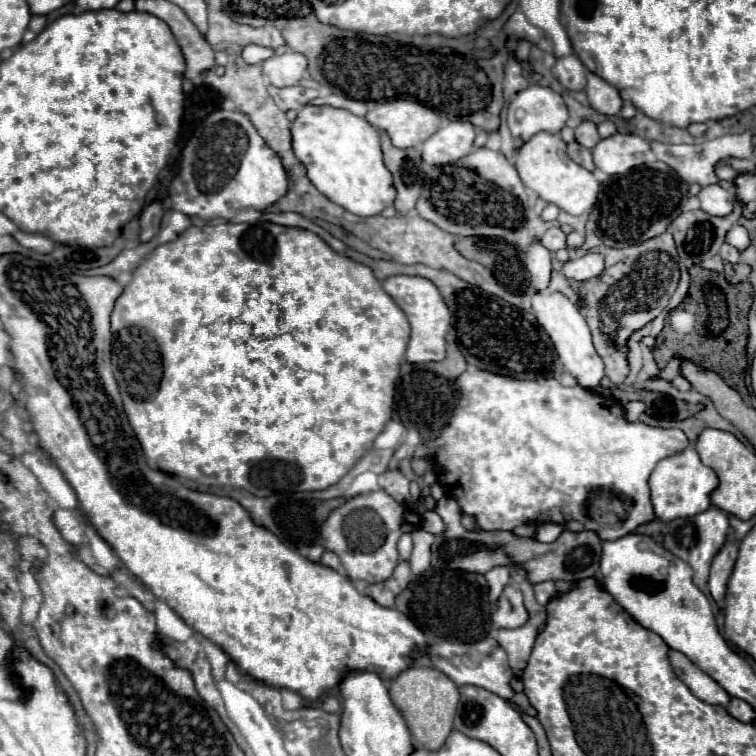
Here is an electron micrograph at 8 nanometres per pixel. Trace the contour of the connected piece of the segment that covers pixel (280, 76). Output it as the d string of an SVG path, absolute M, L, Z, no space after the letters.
M300 53L274 55L262 63L262 71L274 87L298 85L298 81L306 75L306 67L308 61Z

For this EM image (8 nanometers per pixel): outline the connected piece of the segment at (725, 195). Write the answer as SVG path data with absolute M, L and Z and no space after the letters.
M720 185L702 187L698 193L698 199L700 199L700 209L706 211L708 215L716 215L716 217L728 215L734 207L734 195L726 189L722 189Z

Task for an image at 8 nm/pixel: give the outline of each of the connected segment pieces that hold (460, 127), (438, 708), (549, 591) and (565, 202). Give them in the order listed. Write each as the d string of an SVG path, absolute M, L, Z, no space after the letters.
M452 121L446 127L438 129L424 145L422 159L428 165L446 165L466 157L474 149L476 129L466 121Z
M412 665L406 671L402 671L396 679L390 681L390 699L402 711L416 743L420 743L430 751L436 751L442 747L442 743L452 731L452 719L460 699L458 687L450 677L446 677L442 671L434 667Z
M536 583L534 585L534 593L536 593L536 601L540 605L546 605L550 601L550 597L554 595L554 587L546 585L546 583Z
M550 133L534 135L520 149L516 149L514 165L516 165L518 177L528 189L538 193L538 197L542 197L546 203L554 203L570 215L588 213L596 203L600 183L594 179L590 171L576 165L568 157L566 143L560 139L560 135L550 135Z

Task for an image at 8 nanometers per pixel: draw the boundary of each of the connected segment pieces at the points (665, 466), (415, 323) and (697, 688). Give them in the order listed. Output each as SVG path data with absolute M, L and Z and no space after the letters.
M688 447L682 453L662 459L650 475L650 491L652 491L652 505L654 513L662 521L672 521L678 517L692 517L710 507L710 493L716 489L718 479L716 473L702 465L696 449Z
M396 275L382 281L384 291L398 303L398 307L406 313L408 323L412 327L410 343L406 349L406 361L408 363L430 363L430 361L442 361L446 357L446 333L450 329L450 309L446 303L442 303L442 295L434 283L422 277L408 277L408 275Z
M670 651L670 661L672 661L676 675L690 687L690 691L698 699L712 703L712 705L722 705L722 707L730 703L730 695L714 679L710 679L710 675L698 669L686 655L678 651Z

